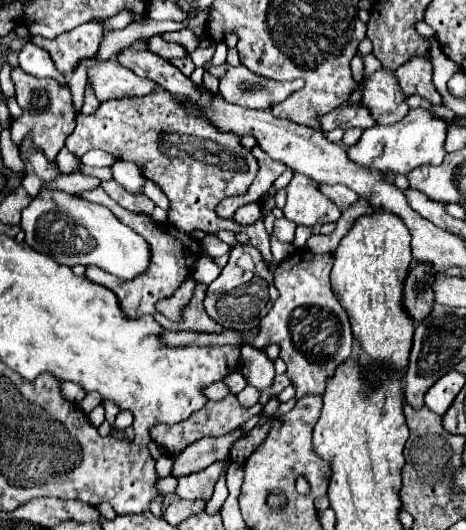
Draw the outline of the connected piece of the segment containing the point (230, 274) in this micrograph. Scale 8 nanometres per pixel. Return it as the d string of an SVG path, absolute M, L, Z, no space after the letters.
M237 244L231 250L229 262L223 268L221 276L213 280L207 288L205 310L207 314L231 330L249 330L255 328L261 318L269 312L277 296L269 296L269 286L273 284L275 274L273 268L261 258L261 252L251 244Z

